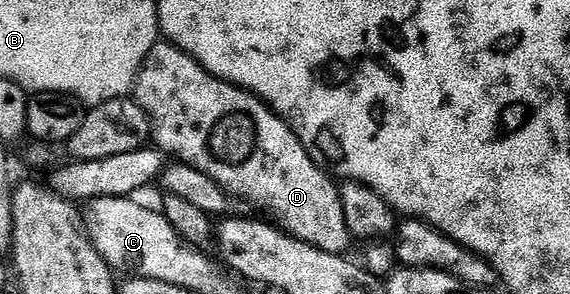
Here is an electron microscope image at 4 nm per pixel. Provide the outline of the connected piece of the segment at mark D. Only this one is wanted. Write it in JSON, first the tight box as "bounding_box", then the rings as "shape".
{"bounding_box":[135,40,351,254],"shape":[[[159,40],[151,52],[147,52],[141,73],[137,75],[135,101],[149,113],[149,120],[153,123],[151,138],[162,154],[170,159],[175,158],[173,160],[180,165],[203,172],[218,182],[226,194],[235,198],[247,198],[267,210],[273,210],[278,218],[276,221],[294,238],[328,254],[346,253],[351,235],[347,220],[343,220],[338,183],[329,182],[330,175],[317,166],[315,160],[311,160],[293,128],[277,117],[260,98],[251,96],[242,87],[207,73],[190,54],[183,53],[172,42]]]}

